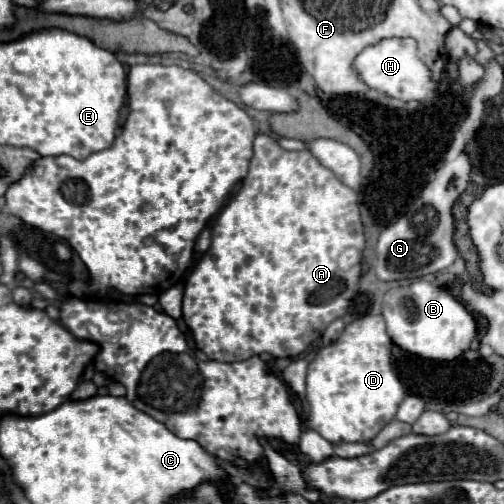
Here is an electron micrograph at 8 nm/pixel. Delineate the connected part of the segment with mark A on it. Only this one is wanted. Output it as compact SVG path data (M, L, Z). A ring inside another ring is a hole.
M256 135L254 157L250 161L250 171L248 171L246 179L242 181L242 189L216 217L216 223L212 227L212 245L186 279L182 317L184 317L186 325L192 329L198 349L202 353L206 353L208 359L228 361L228 363L250 359L252 355L260 355L260 353L270 353L272 357L298 357L298 355L302 355L308 349L308 345L312 341L316 341L334 319L340 319L346 315L348 305L358 291L358 281L362 275L362 257L360 255L362 255L364 243L366 243L366 239L364 239L364 227L360 221L356 191L346 187L340 179L336 179L336 175L330 169L322 167L312 157L310 151L284 151L272 137ZM342 253L358 253L358 263L352 267L344 267L344 261L340 261Z

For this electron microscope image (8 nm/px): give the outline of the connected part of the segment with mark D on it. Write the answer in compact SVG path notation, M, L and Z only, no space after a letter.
M364 315L344 327L338 341L320 349L306 373L306 401L308 401L308 429L318 431L330 443L342 441L370 441L390 419L394 419L398 405L406 397L406 389L399 379L392 356L392 339L386 333L382 315Z

